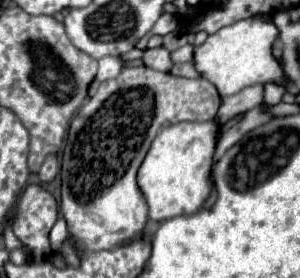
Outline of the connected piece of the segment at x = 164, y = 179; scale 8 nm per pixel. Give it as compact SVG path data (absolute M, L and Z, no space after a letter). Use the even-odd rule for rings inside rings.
M163 122L157 138L147 152L137 180L149 204L151 220L167 220L183 214L197 212L213 190L211 168L221 124L211 122Z

